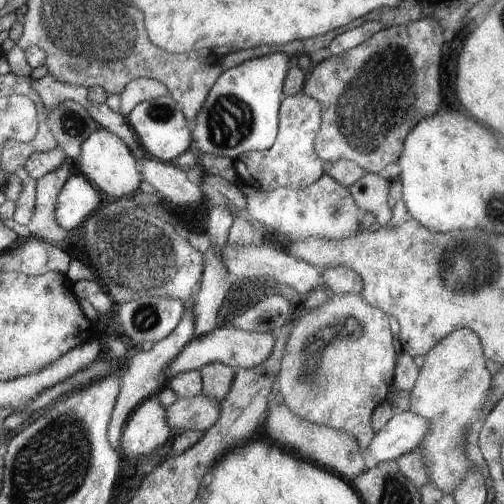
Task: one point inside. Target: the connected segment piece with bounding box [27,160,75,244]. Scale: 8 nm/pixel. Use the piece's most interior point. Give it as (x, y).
(43, 225)

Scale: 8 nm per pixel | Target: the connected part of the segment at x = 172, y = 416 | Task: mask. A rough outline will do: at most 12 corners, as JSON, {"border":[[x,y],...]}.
{"border":[[205,396],[177,398],[165,408],[169,428],[205,432],[219,404]]}

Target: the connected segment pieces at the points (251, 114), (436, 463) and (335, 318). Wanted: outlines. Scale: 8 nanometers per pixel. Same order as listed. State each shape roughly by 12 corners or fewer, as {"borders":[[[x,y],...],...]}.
{"borders":[[[293,60],[219,74],[191,128],[201,154],[265,152]],[[469,328],[423,360],[409,412],[431,430],[415,450],[451,494],[473,466],[465,428],[485,418],[491,374]],[[331,296],[293,322],[283,404],[353,436],[387,398],[383,310]]]}

